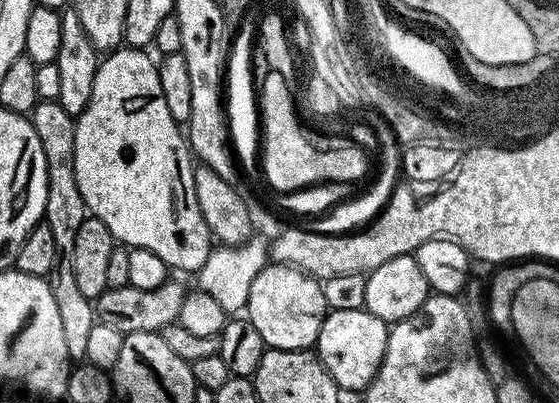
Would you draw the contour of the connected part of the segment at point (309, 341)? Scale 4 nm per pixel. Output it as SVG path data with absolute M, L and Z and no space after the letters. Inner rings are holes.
M267 264L252 282L245 317L271 350L310 350L320 336L328 307L322 282L295 266Z

